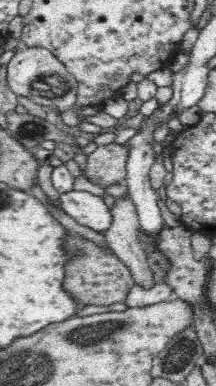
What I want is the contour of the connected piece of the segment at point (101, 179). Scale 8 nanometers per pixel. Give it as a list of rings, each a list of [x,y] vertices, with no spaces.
[[[110,143],[87,156],[87,174],[94,184],[125,183],[130,143]]]

